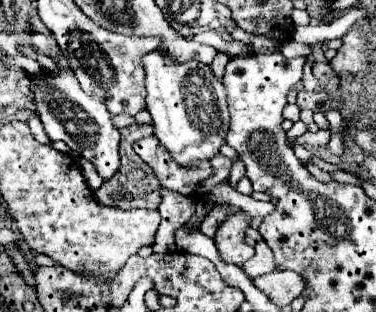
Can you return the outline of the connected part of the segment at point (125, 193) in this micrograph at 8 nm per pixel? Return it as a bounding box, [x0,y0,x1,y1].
[95,124,161,210]

